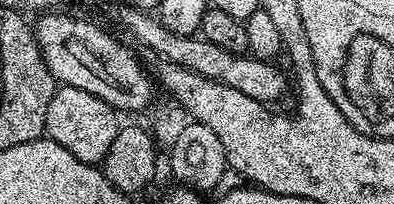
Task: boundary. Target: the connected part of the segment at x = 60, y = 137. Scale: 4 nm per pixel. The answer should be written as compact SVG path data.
M61 85L54 88L51 104L47 107L47 123L44 136L50 141L67 147L75 159L88 165L104 162L107 150L110 149L119 128L118 110L109 106L106 101L91 95L91 91L79 91L79 87Z

